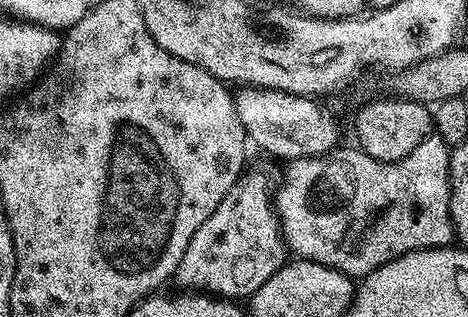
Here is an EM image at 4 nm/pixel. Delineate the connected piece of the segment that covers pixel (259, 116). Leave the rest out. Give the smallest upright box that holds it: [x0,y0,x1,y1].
[234,87,340,163]

